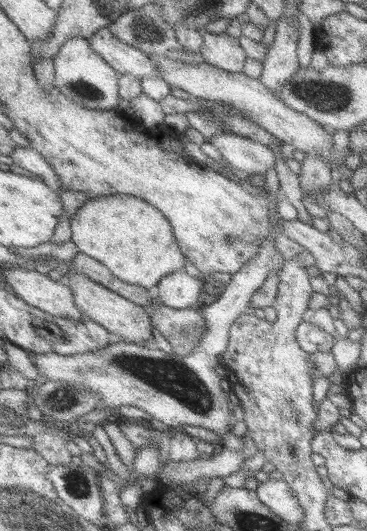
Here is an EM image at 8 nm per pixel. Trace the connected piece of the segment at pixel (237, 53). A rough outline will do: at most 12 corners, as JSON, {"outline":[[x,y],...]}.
{"outline":[[204,33],[201,54],[208,65],[245,73],[241,39]]}

